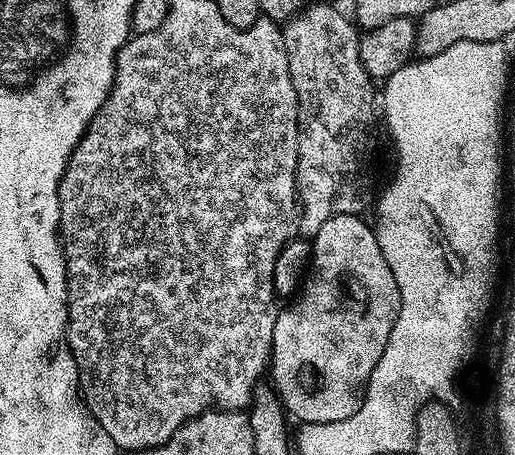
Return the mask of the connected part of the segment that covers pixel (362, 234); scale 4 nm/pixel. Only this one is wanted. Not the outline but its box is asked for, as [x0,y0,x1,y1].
[270,213,400,423]

